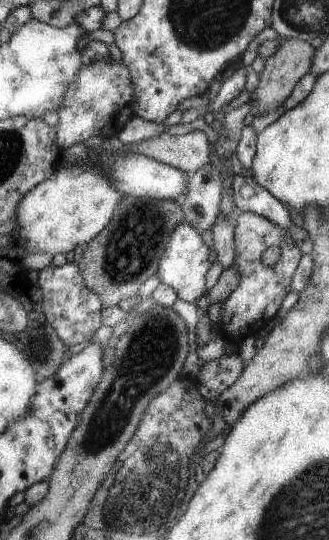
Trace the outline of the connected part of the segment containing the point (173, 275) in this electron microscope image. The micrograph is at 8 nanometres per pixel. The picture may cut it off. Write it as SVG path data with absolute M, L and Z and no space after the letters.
M180 221L173 230L170 230L169 237L165 240L165 250L158 261L156 274L160 283L174 288L178 299L196 303L207 292L205 276L211 268L208 260L208 246L204 244L201 235L188 223Z

